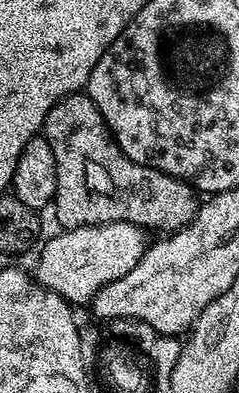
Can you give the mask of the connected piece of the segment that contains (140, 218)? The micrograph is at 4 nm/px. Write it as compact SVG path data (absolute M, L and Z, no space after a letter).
M85 92L61 98L49 110L48 116L45 117L42 136L48 140L56 159L57 192L54 203L59 224L67 230L75 230L81 226L99 226L109 222L130 222L147 232L177 232L183 226L187 226L198 213L200 202L199 199L194 199L194 187L181 178L170 178L150 166L136 164L123 154L106 126L104 116L100 116L100 108L92 104L89 94Z

